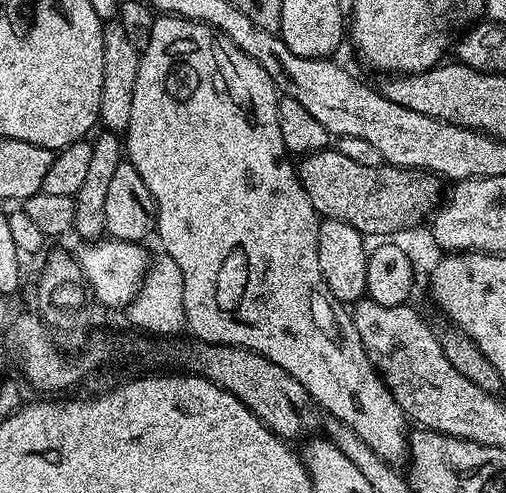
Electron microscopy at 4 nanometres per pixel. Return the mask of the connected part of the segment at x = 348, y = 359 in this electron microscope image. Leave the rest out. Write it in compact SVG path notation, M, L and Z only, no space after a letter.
M175 16L157 17L154 32L150 32L150 44L146 44L140 55L138 80L134 80L134 104L130 108L130 124L126 131L126 158L134 164L138 176L142 176L146 183L146 188L150 188L150 196L156 205L154 234L155 237L160 237L161 251L181 269L182 304L185 306L187 329L192 329L191 337L219 346L241 346L266 356L266 360L290 372L290 376L294 376L294 380L306 388L317 407L322 406L327 415L349 425L378 457L391 464L399 464L403 458L405 461L410 454L409 419L366 356L366 348L351 313L332 295L323 279L322 269L318 266L318 234L322 219L316 213L314 204L310 204L310 196L306 196L302 188L297 167L286 153L279 127L278 91L262 67L250 60L250 56L239 50L220 30L207 26L204 22Z

